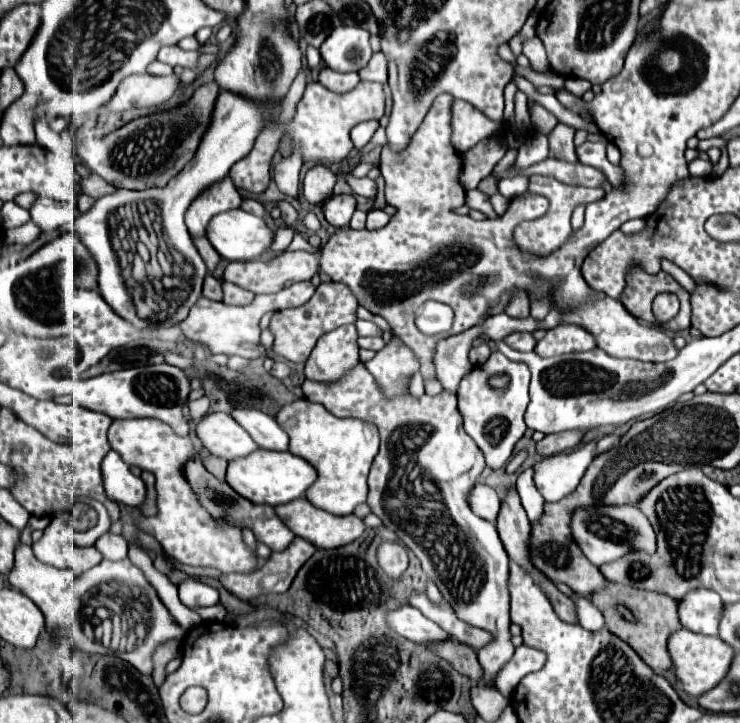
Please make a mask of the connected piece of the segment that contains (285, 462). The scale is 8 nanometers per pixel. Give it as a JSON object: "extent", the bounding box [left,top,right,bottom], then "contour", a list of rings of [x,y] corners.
{"extent":[226,448,318,506],"contour":[[[262,448],[252,452],[250,456],[232,460],[226,472],[228,484],[240,496],[248,498],[254,504],[270,504],[270,506],[280,506],[296,498],[302,498],[306,490],[312,486],[312,482],[316,482],[316,478],[318,478],[316,468],[304,458],[294,456],[292,452],[272,452]]]}

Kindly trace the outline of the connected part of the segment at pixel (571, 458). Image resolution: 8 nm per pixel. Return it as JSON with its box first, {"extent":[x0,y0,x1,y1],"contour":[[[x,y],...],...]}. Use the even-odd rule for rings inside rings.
{"extent":[534,440,596,502],"contour":[[[596,440],[580,446],[578,450],[572,450],[570,454],[544,458],[534,466],[534,482],[546,502],[558,502],[576,490],[588,464],[594,460],[594,452]]]}

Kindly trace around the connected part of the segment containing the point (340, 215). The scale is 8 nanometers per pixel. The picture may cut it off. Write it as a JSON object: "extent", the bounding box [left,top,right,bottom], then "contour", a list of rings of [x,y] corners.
{"extent":[324,194,356,228],"contour":[[[334,194],[324,202],[324,216],[334,228],[348,228],[356,200],[350,194]]]}

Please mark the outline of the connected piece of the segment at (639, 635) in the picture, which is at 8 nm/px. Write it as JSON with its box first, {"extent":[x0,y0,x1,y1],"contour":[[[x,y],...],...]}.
{"extent":[590,582,682,674],"contour":[[[612,582],[604,590],[596,592],[590,600],[604,614],[608,630],[618,638],[622,638],[624,642],[628,642],[656,674],[672,670],[672,660],[668,654],[668,636],[672,636],[672,632],[682,628],[678,618],[678,600],[666,594],[634,590]]]}

